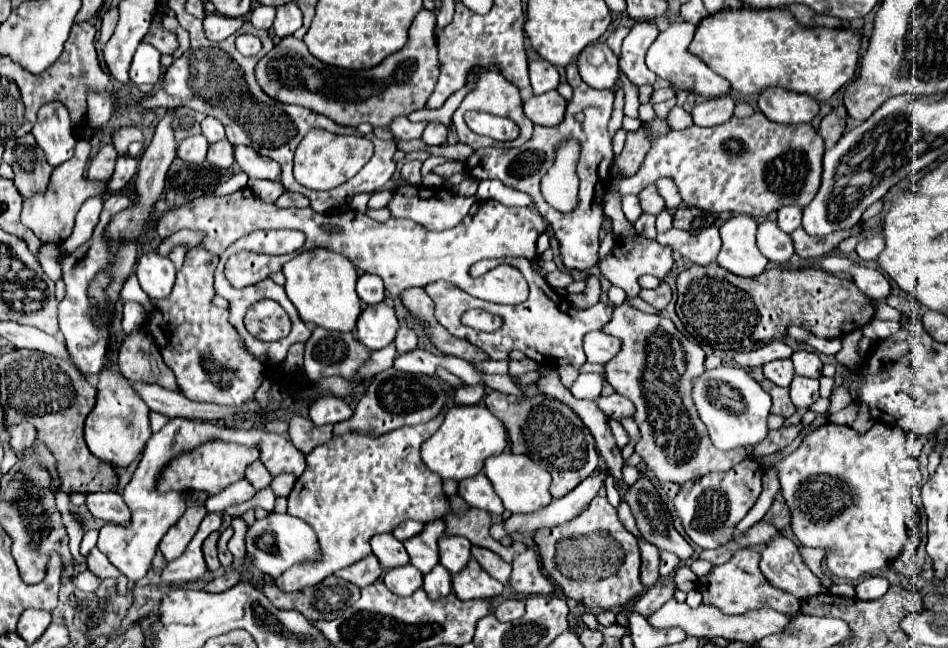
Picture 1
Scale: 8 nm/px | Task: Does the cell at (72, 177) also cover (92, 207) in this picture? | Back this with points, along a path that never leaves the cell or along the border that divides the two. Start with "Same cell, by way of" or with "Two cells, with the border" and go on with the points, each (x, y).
Two cells, with the border (59, 246), (72, 235), (76, 215), (83, 203), (93, 196), (104, 195)

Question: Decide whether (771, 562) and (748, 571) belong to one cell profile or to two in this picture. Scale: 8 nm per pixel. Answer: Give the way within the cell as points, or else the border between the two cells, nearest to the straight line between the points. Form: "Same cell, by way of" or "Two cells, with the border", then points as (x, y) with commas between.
Two cells, with the border (761, 554), (759, 568), (768, 580), (768, 583), (776, 587), (776, 589), (781, 589), (786, 591), (786, 593), (797, 596), (800, 601)

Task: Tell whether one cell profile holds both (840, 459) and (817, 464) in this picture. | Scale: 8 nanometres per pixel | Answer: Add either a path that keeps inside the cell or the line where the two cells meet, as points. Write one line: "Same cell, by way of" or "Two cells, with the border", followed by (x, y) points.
Same cell, by way of (825, 467)

